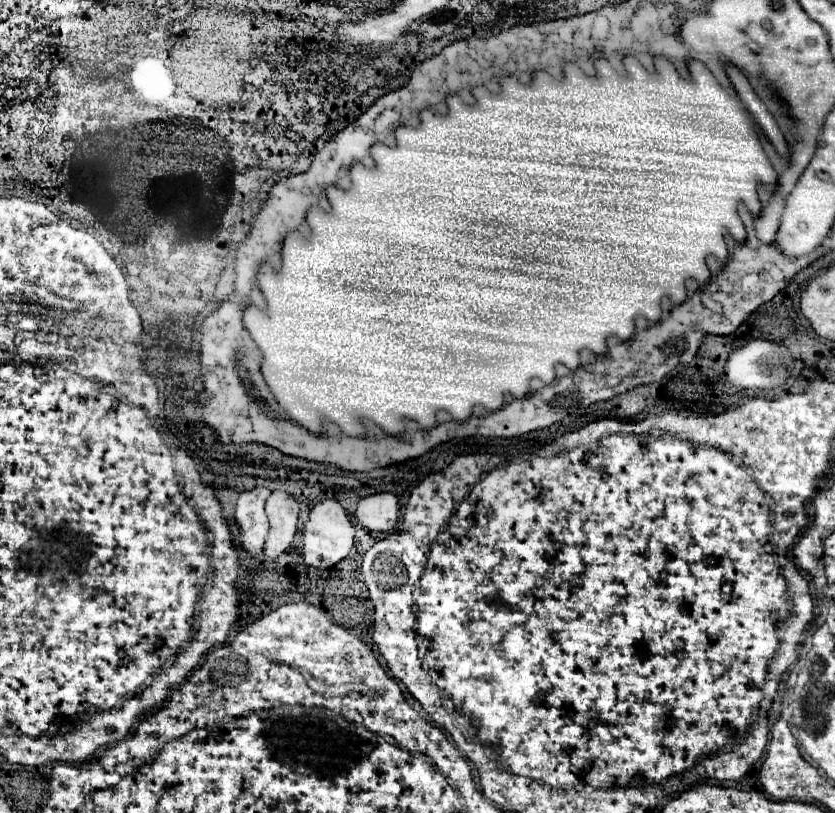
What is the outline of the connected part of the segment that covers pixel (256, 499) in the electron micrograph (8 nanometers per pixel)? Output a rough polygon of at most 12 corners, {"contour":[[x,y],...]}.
{"contour":[[267,488],[239,494],[235,522],[239,546],[251,556],[263,552],[269,532]]}

